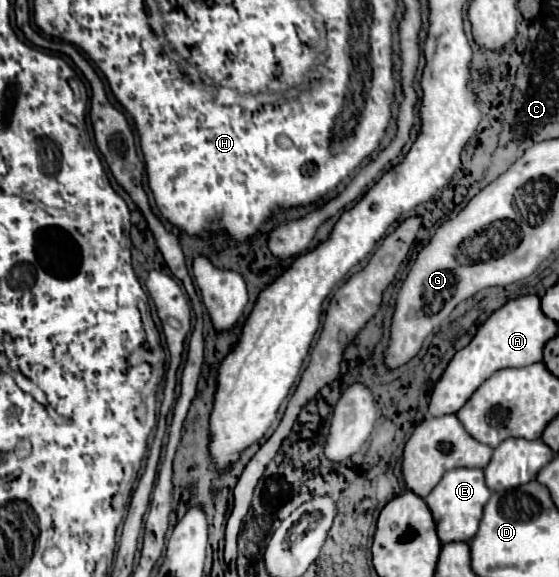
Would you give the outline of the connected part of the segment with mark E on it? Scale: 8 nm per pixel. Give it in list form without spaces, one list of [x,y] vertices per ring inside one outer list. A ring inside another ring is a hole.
[[[451,469],[445,473],[445,477],[437,483],[437,487],[425,497],[425,503],[429,505],[435,523],[437,523],[437,533],[441,543],[451,543],[451,541],[465,541],[469,543],[477,529],[479,521],[483,517],[483,507],[489,501],[491,491],[485,485],[483,469]]]

